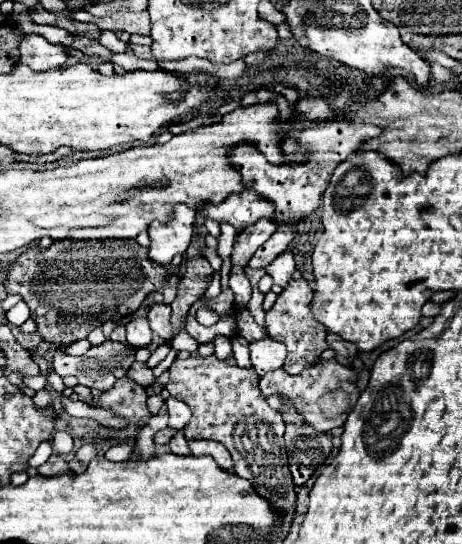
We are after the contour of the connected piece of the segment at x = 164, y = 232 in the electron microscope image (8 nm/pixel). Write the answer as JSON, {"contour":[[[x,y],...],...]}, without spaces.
{"contour":[[[187,205],[175,207],[175,217],[169,223],[153,221],[149,225],[149,259],[167,267],[177,253],[185,253],[193,237],[195,211]]]}

